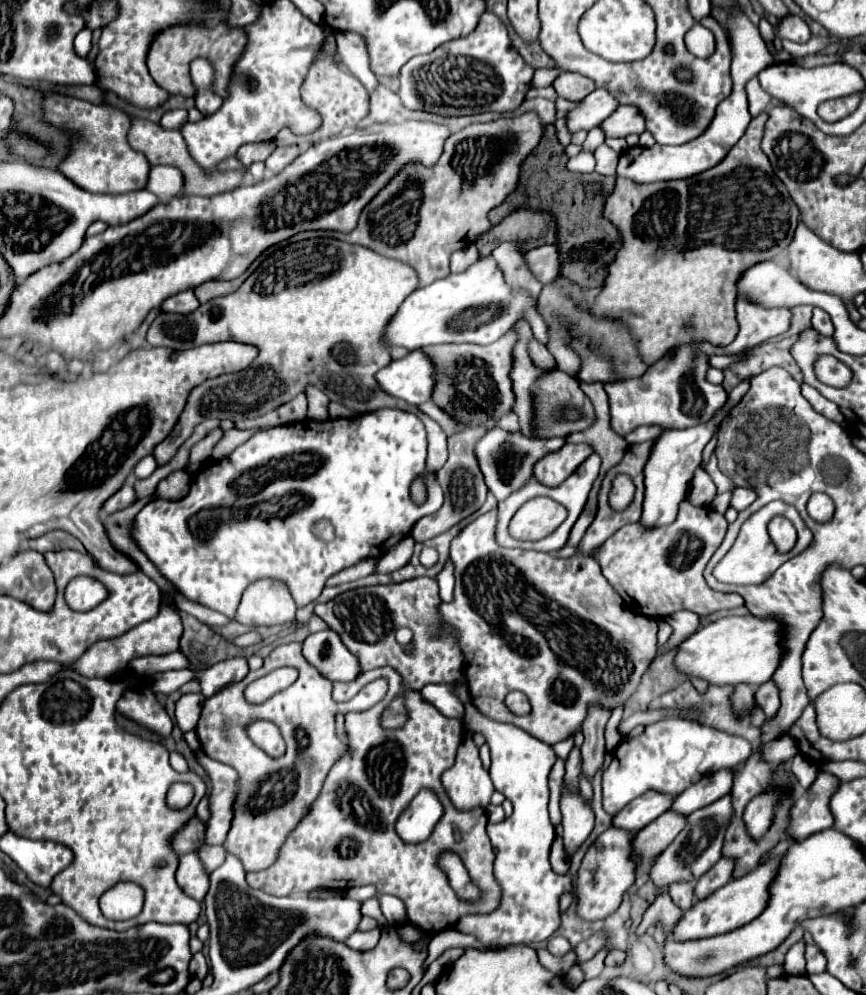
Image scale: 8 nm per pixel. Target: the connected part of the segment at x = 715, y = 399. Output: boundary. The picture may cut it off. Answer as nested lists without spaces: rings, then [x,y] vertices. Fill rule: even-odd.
[[[690,339],[684,345],[672,347],[670,353],[666,353],[658,363],[650,365],[642,377],[606,385],[612,429],[618,435],[624,437],[640,425],[686,429],[712,419],[712,415],[726,403],[728,395],[722,385],[712,385],[706,381],[706,371],[710,369],[710,363],[708,355],[698,349],[700,343],[702,339]]]

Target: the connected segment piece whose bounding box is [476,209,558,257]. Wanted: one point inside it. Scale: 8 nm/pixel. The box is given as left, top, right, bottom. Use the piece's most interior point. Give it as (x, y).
(530, 229)

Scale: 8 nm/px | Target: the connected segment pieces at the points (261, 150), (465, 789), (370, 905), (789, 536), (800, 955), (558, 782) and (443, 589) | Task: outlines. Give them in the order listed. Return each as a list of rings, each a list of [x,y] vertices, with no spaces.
[[[270,141],[270,143],[248,143],[246,147],[240,147],[236,159],[238,159],[244,167],[248,167],[248,165],[252,165],[254,161],[266,161],[268,155],[270,155],[274,149],[276,149],[276,145],[274,145],[272,141]]]
[[[464,741],[462,747],[458,747],[456,763],[442,773],[440,781],[458,809],[470,811],[476,807],[486,809],[490,805],[494,785],[488,771],[482,767],[474,741]]]
[[[372,897],[372,899],[368,899],[368,901],[362,903],[362,915],[372,917],[372,919],[378,919],[378,927],[384,927],[386,925],[386,917],[382,915],[380,903],[378,903],[376,897]]]
[[[776,516],[769,522],[768,533],[772,543],[782,553],[790,551],[797,540],[794,526],[788,519],[781,516]]]
[[[804,941],[796,943],[788,955],[786,955],[786,963],[784,969],[788,975],[806,975],[806,959],[804,959]]]
[[[558,759],[550,773],[550,819],[554,825],[558,825],[562,821],[562,815],[560,815],[562,777],[564,777],[564,763],[562,763],[562,759]]]
[[[448,561],[446,563],[446,567],[440,571],[440,575],[438,575],[438,585],[440,585],[440,599],[444,601],[444,603],[450,603],[452,601],[452,589],[454,589],[454,567],[452,567],[452,563]]]

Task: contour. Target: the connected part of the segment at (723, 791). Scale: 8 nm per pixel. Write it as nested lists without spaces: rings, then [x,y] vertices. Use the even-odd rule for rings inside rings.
[[[732,769],[716,771],[714,775],[706,775],[706,779],[700,779],[698,783],[688,787],[686,791],[682,791],[682,795],[678,795],[674,799],[672,811],[678,811],[682,815],[690,815],[692,811],[702,809],[702,807],[718,801],[720,797],[728,795],[732,789],[732,781],[734,781]]]

